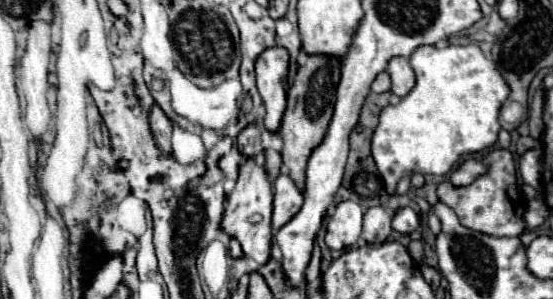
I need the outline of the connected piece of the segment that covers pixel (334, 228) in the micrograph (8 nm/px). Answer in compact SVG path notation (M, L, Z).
M345 200L337 204L335 214L329 218L325 242L331 250L345 250L353 246L361 236L363 210L357 202Z

